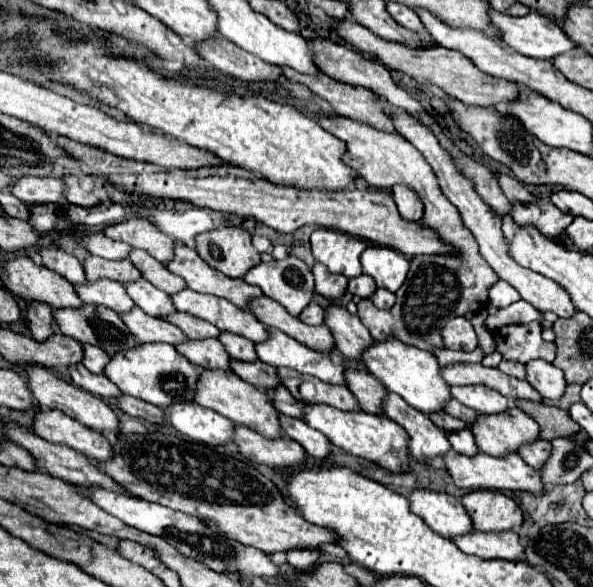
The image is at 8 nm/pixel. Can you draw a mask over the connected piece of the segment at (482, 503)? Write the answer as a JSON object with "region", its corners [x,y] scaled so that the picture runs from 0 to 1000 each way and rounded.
{"region":[[[799,835],[779,848],[779,862],[796,882],[799,903],[847,906],[880,896],[877,862],[836,835]]]}

